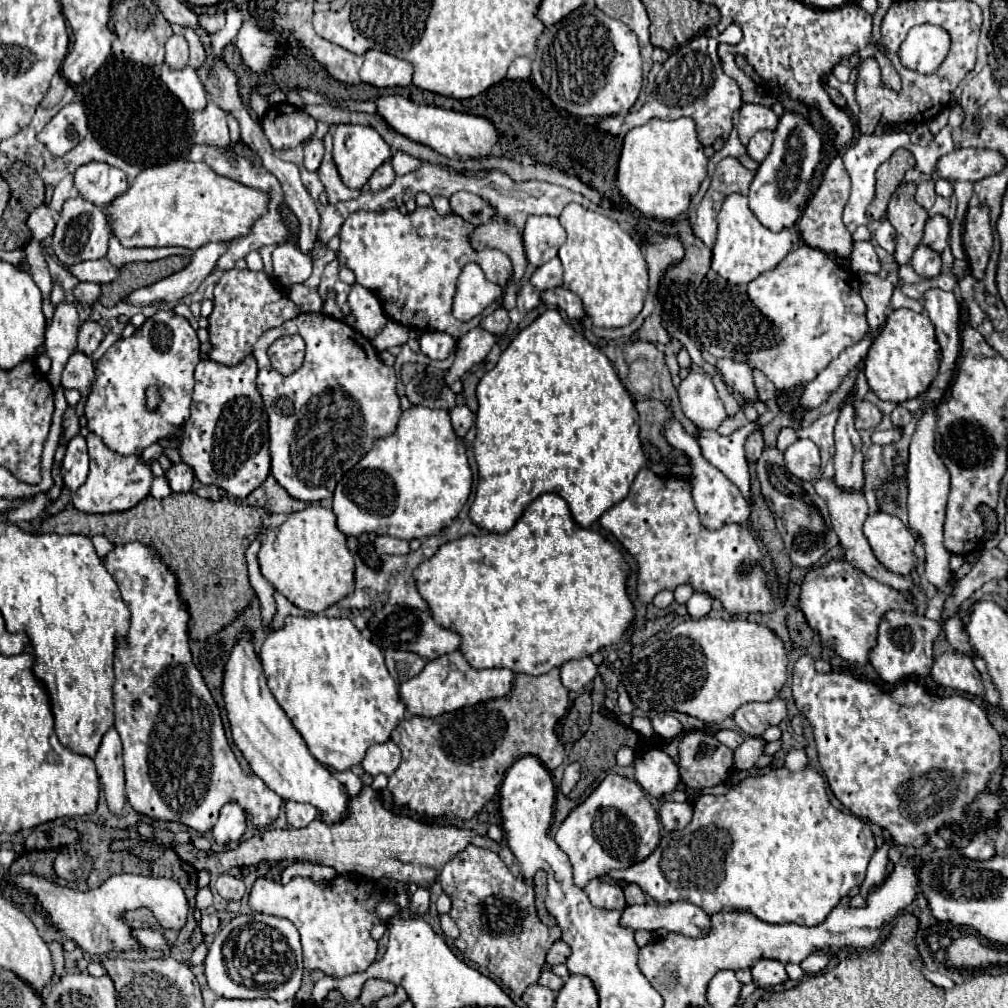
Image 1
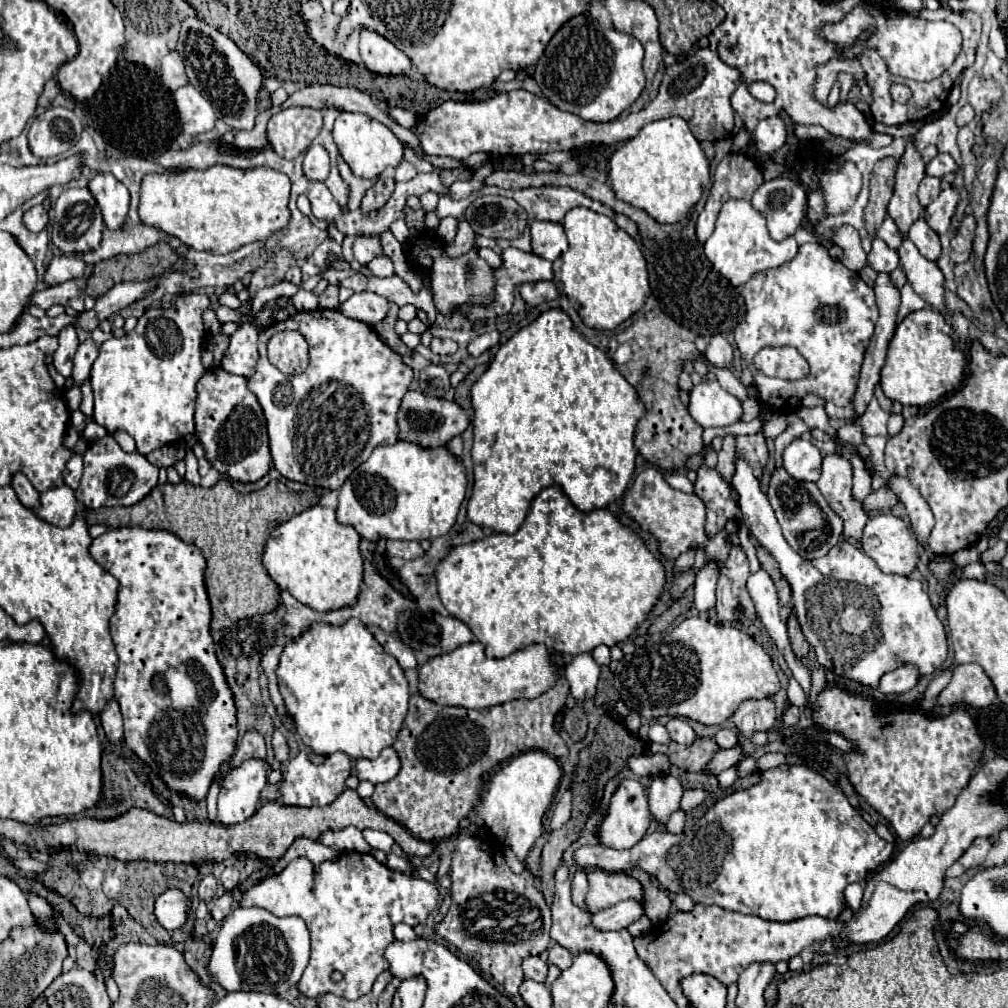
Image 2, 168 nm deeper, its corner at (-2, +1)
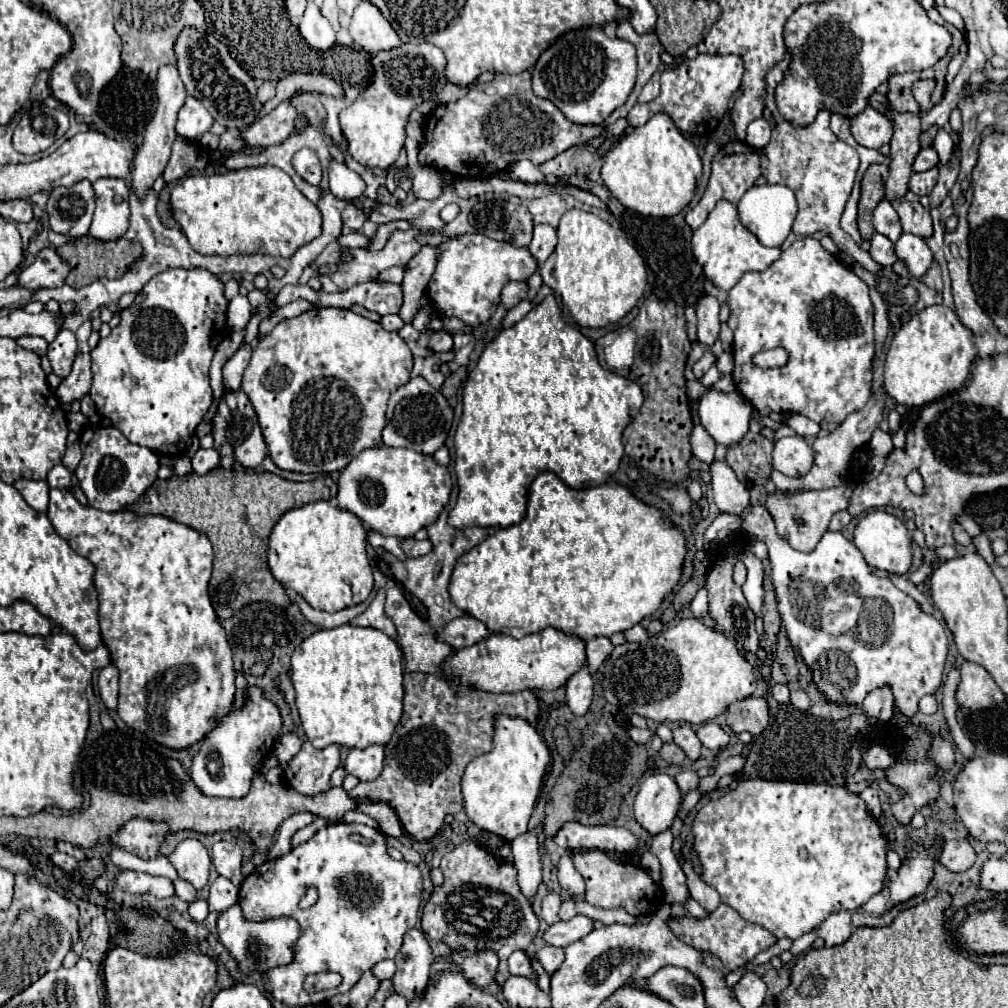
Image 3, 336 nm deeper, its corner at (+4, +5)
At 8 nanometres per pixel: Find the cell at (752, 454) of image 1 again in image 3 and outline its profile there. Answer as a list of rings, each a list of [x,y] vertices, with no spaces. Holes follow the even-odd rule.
[[[747,432],[745,438],[727,452],[727,464],[737,474],[739,482],[747,488],[763,486],[771,478],[771,450],[773,440],[761,432]]]

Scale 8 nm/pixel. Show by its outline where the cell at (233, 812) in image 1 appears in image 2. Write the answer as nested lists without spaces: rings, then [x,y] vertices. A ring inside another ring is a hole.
[[[247,760],[231,770],[223,780],[217,800],[217,822],[225,828],[245,822],[257,812],[261,788],[267,782],[267,766],[263,760]]]

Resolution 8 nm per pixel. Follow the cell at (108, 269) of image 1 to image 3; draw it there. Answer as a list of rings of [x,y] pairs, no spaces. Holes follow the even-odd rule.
[[[49,246],[37,254],[31,266],[21,270],[15,286],[27,288],[27,290],[57,288],[65,284],[67,274],[69,274],[69,264],[57,256],[53,246]]]

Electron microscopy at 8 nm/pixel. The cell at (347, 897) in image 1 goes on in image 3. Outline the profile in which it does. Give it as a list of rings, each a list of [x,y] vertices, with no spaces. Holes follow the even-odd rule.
[[[335,822],[319,832],[313,834],[305,844],[295,846],[289,854],[267,860],[261,866],[257,866],[243,882],[239,892],[239,904],[243,910],[243,916],[247,920],[275,920],[275,918],[293,918],[301,926],[301,942],[293,946],[293,962],[287,966],[275,966],[269,968],[263,974],[263,984],[267,992],[281,1000],[287,1006],[309,1006],[309,1004],[321,1004],[327,998],[347,992],[365,970],[371,970],[379,960],[395,958],[395,954],[401,948],[403,934],[411,930],[417,924],[417,912],[421,908],[421,894],[423,894],[423,882],[421,882],[421,870],[417,864],[411,862],[395,862],[387,854],[387,834],[381,830],[369,828],[365,824],[347,824],[347,822]],[[355,838],[371,838],[373,844],[363,844]],[[307,888],[317,888],[319,900],[311,908],[299,908],[299,900],[305,896]],[[317,972],[337,972],[343,976],[343,982],[337,988],[323,990],[319,994],[307,994],[303,990],[303,980],[307,974]]]

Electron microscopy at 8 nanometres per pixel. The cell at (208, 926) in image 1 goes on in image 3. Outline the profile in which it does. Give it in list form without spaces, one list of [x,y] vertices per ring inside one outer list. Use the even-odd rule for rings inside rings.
[[[219,876],[211,884],[211,894],[209,894],[209,910],[211,912],[223,912],[229,906],[233,906],[239,900],[239,888],[233,886],[231,880]]]

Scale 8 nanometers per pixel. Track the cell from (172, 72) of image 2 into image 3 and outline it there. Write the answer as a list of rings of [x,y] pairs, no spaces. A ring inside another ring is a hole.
[[[163,66],[159,68],[159,76],[155,82],[155,90],[157,90],[157,108],[155,108],[155,116],[151,118],[151,122],[145,128],[143,134],[143,144],[133,160],[133,170],[131,170],[131,190],[133,194],[143,200],[147,190],[153,186],[153,182],[163,174],[167,162],[169,162],[169,154],[171,154],[171,146],[175,140],[175,120],[177,120],[177,112],[183,106],[183,100],[187,98],[187,90],[177,74],[177,66]]]

